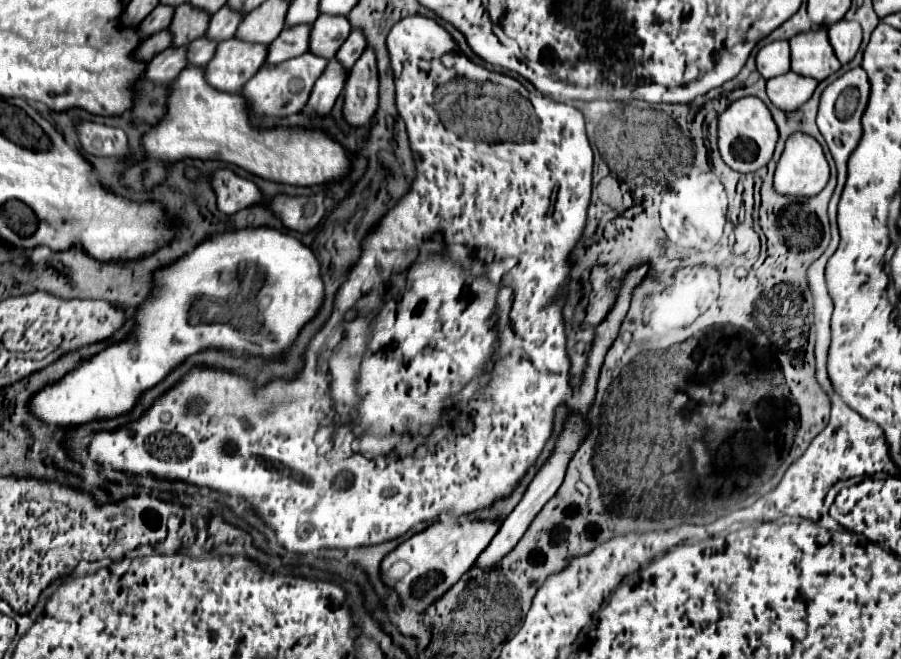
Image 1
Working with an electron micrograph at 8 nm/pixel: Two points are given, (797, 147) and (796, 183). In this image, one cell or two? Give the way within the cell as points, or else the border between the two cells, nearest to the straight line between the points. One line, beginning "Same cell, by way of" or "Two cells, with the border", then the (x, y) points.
Same cell, by way of (790, 165)

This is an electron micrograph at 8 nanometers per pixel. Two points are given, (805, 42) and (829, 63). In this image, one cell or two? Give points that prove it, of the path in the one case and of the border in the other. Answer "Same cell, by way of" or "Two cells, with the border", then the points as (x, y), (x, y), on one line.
Same cell, by way of (809, 63)

